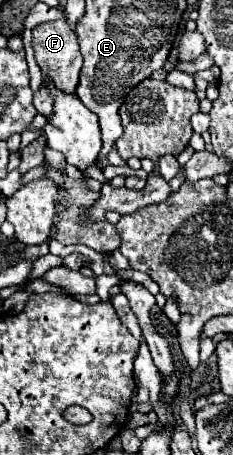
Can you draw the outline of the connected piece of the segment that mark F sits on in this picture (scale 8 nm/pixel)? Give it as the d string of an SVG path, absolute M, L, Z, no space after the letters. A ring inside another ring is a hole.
M50 21L34 27L32 35L34 55L42 73L50 77L58 89L74 93L82 67L76 33L66 21Z

